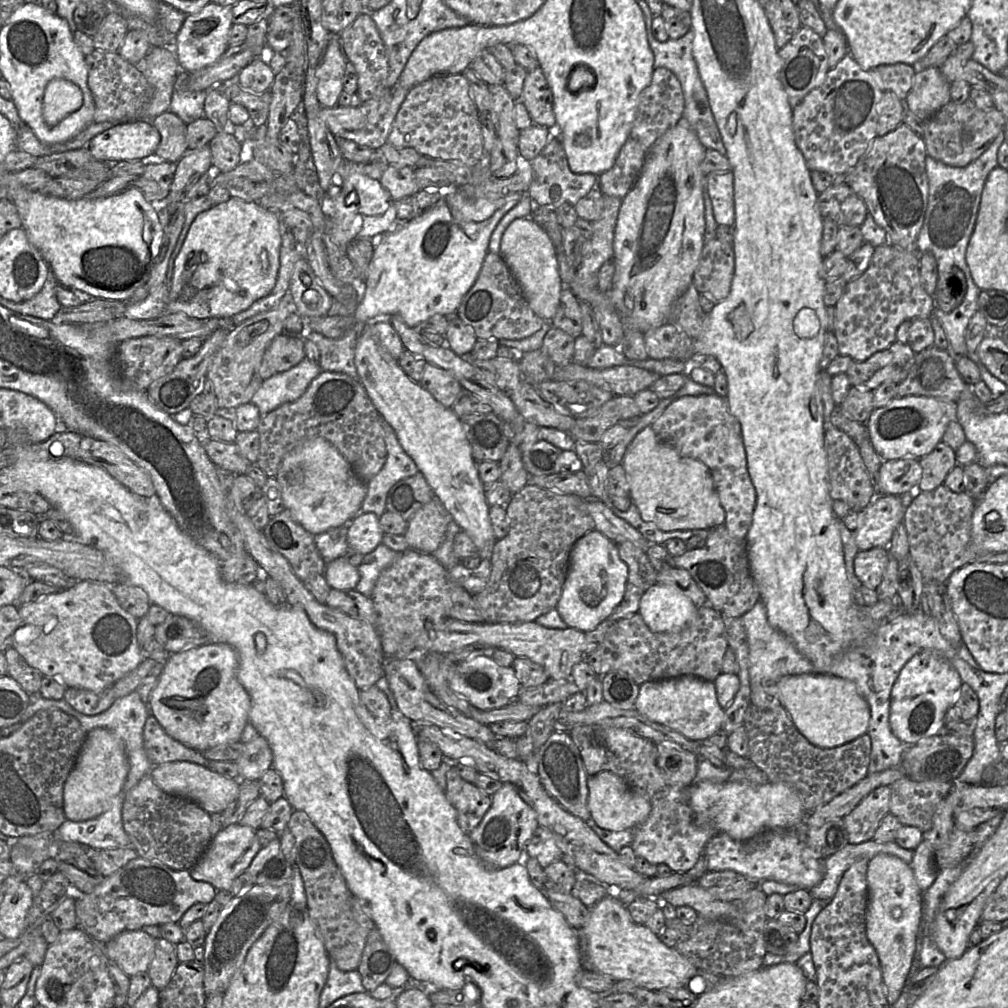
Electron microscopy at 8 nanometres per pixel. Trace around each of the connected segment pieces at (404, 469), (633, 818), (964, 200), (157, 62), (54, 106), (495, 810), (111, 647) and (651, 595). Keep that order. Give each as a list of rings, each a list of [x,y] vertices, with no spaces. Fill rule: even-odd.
[[[382,420],[386,446],[386,460],[382,469],[367,482],[367,495],[361,512],[374,513],[378,517],[386,511],[386,497],[389,490],[400,480],[409,478],[419,472],[413,459],[400,445],[391,426]]]
[[[602,771],[587,777],[588,808],[593,821],[610,831],[633,830],[643,823],[651,812],[651,803],[634,791],[620,776]]]
[[[1004,131],[993,140],[989,148],[965,167],[948,166],[927,154],[926,173],[929,183],[928,205],[922,228],[916,241],[919,254],[931,253],[937,262],[938,282],[945,281],[947,273],[958,267],[965,275],[967,292],[963,303],[973,303],[973,314],[978,311],[981,289],[976,285],[966,261],[966,250],[974,231],[984,185],[990,172],[998,167],[997,154],[1005,142]]]
[[[173,45],[172,47],[152,47],[145,58],[134,66],[139,69],[154,87],[154,97],[146,109],[146,119],[150,119],[153,122],[157,116],[168,111],[174,90],[174,82],[180,71],[180,65],[174,54]]]
[[[52,79],[44,92],[43,118],[49,126],[55,126],[82,103],[82,91],[76,84],[66,79]]]
[[[503,783],[491,797],[490,808],[469,837],[478,857],[487,866],[501,869],[525,858],[525,847],[538,827],[535,810],[524,801],[513,784]]]
[[[78,581],[71,587],[46,595],[36,601],[17,607],[21,625],[13,634],[12,648],[44,676],[58,679],[67,688],[74,687],[102,691],[134,670],[145,658],[137,641],[138,620],[118,603],[112,587],[93,581]],[[37,630],[37,637],[29,644],[19,643],[25,632]]]
[[[656,583],[643,593],[638,614],[652,632],[678,632],[694,620],[697,609],[677,589]]]

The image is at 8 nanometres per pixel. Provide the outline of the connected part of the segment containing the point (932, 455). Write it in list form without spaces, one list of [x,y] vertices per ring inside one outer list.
[[[943,441],[926,456],[919,459],[922,476],[917,491],[931,491],[943,485],[948,473],[957,464],[955,451]]]

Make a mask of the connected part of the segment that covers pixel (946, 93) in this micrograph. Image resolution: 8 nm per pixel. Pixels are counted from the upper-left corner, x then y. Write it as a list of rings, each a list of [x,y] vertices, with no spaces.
[[[938,67],[917,70],[905,99],[906,109],[927,120],[950,102],[950,83]]]

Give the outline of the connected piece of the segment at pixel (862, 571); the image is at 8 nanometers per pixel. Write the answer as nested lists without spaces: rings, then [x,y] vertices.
[[[887,547],[859,551],[854,559],[854,572],[862,585],[877,589],[882,582],[888,559]]]

